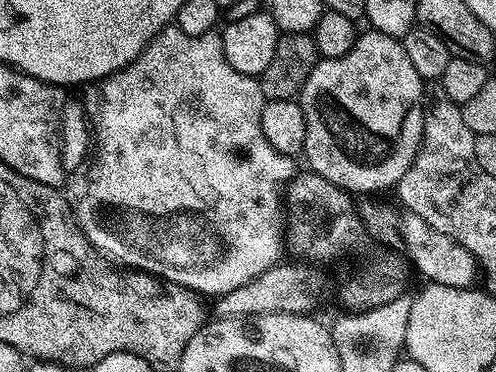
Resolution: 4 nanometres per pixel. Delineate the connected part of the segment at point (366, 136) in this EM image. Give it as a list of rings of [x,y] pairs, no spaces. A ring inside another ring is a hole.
[[[367,29],[364,35],[362,32],[356,38],[353,49],[349,49],[349,53],[345,53],[345,57],[320,58],[313,69],[313,73],[309,73],[303,90],[297,96],[297,102],[302,105],[305,113],[305,149],[303,155],[305,160],[307,159],[306,166],[316,175],[325,177],[325,181],[337,185],[342,191],[348,193],[383,191],[386,187],[394,188],[401,181],[401,177],[405,177],[405,173],[410,169],[416,153],[423,146],[423,108],[425,106],[423,87],[425,87],[425,80],[419,76],[417,69],[413,69],[413,64],[409,61],[409,56],[406,55],[402,42],[394,35],[386,35],[374,29]]]

